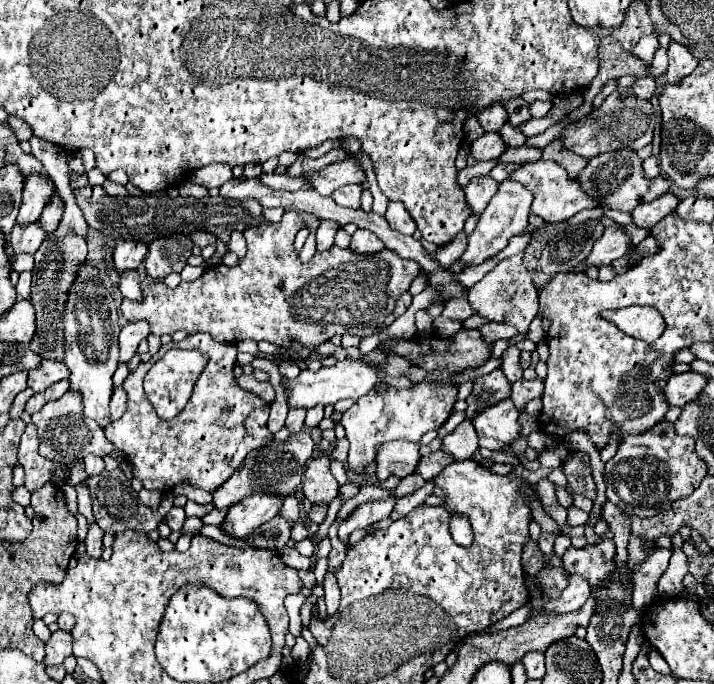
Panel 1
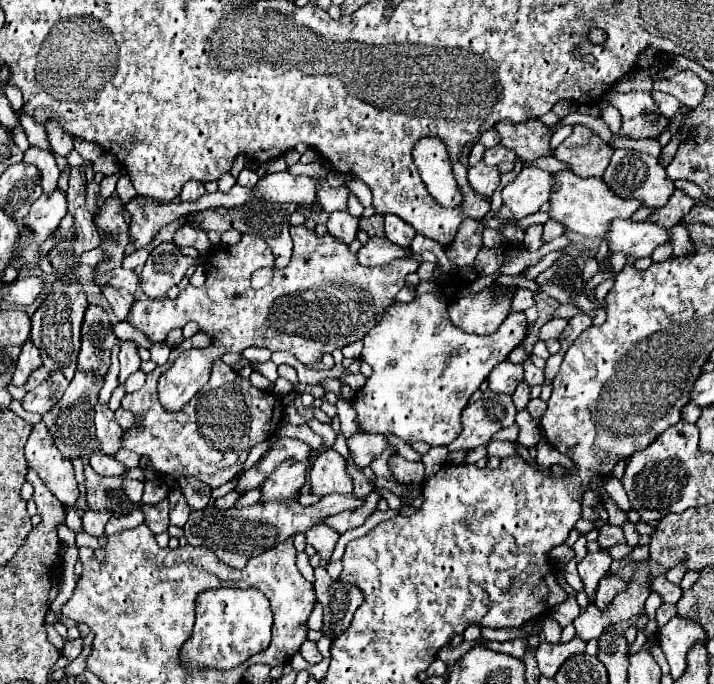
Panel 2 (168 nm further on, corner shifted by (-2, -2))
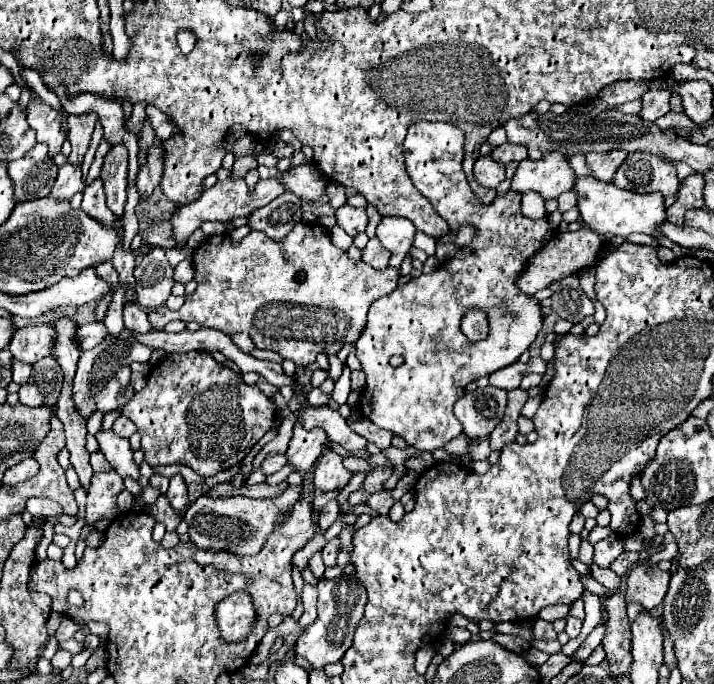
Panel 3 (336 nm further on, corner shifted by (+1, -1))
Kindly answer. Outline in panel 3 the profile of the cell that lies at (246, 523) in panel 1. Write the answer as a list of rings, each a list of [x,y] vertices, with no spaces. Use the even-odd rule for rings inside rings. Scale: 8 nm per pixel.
[[[299,416],[293,428],[293,438],[289,442],[289,448],[285,452],[287,466],[291,466],[295,472],[309,472],[315,460],[321,456],[323,446],[327,442],[327,436],[321,428],[305,430],[303,424],[299,424]]]

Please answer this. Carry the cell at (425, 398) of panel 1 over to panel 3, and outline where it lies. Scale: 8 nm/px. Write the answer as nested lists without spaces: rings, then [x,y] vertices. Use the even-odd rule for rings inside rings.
[[[415,122],[411,124],[407,138],[403,142],[405,166],[413,180],[413,186],[431,202],[441,218],[445,218],[451,230],[457,230],[461,224],[469,222],[477,226],[479,234],[473,242],[457,252],[451,260],[443,262],[435,272],[421,274],[419,278],[411,278],[407,284],[397,286],[391,294],[375,300],[369,308],[367,328],[361,332],[355,342],[357,358],[361,362],[363,372],[367,374],[367,384],[361,392],[361,414],[375,422],[377,426],[391,430],[401,436],[415,450],[435,452],[443,448],[449,440],[463,434],[457,416],[453,414],[453,406],[459,396],[465,394],[465,386],[475,382],[481,376],[489,376],[491,372],[505,368],[529,348],[541,330],[541,310],[539,302],[533,296],[525,296],[515,288],[515,276],[525,268],[527,260],[541,250],[551,240],[551,224],[549,220],[527,220],[521,214],[521,194],[509,190],[505,196],[497,196],[489,206],[483,206],[477,196],[471,192],[465,174],[463,174],[463,132],[449,122]],[[467,308],[481,308],[489,316],[489,338],[483,342],[469,342],[459,324]],[[391,356],[403,356],[401,366],[391,366]]]

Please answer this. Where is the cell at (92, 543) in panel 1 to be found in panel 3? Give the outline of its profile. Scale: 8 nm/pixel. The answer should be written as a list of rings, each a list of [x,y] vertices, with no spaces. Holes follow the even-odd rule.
[[[117,472],[93,474],[85,506],[87,524],[97,524],[99,520],[115,520],[117,518],[115,500],[121,490],[123,490],[123,478]]]

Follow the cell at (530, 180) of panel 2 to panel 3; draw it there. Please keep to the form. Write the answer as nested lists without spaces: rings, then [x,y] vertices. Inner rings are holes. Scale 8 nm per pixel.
[[[559,152],[547,154],[539,160],[521,160],[517,172],[511,180],[511,190],[525,194],[537,192],[545,200],[559,198],[559,194],[571,190],[575,184],[575,174],[567,166],[565,158]]]

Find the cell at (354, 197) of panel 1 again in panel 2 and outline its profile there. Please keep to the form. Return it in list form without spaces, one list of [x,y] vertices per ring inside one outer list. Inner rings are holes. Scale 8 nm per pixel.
[[[318,179],[318,185],[316,185],[316,203],[326,211],[326,213],[332,213],[332,211],[342,211],[346,209],[346,199],[348,199],[348,187],[330,187],[326,183],[326,179]]]

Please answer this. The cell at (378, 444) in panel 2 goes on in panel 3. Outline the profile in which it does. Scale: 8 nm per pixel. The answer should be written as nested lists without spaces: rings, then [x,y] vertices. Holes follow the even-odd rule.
[[[293,396],[291,402],[289,402],[289,408],[291,412],[295,410],[303,410],[301,412],[301,418],[303,418],[303,426],[307,430],[319,426],[327,432],[329,440],[337,442],[339,446],[343,446],[349,454],[355,454],[355,452],[363,452],[367,448],[367,440],[359,434],[355,434],[351,430],[351,426],[347,424],[347,420],[337,412],[337,410],[331,410],[327,406],[301,406],[301,402]]]

